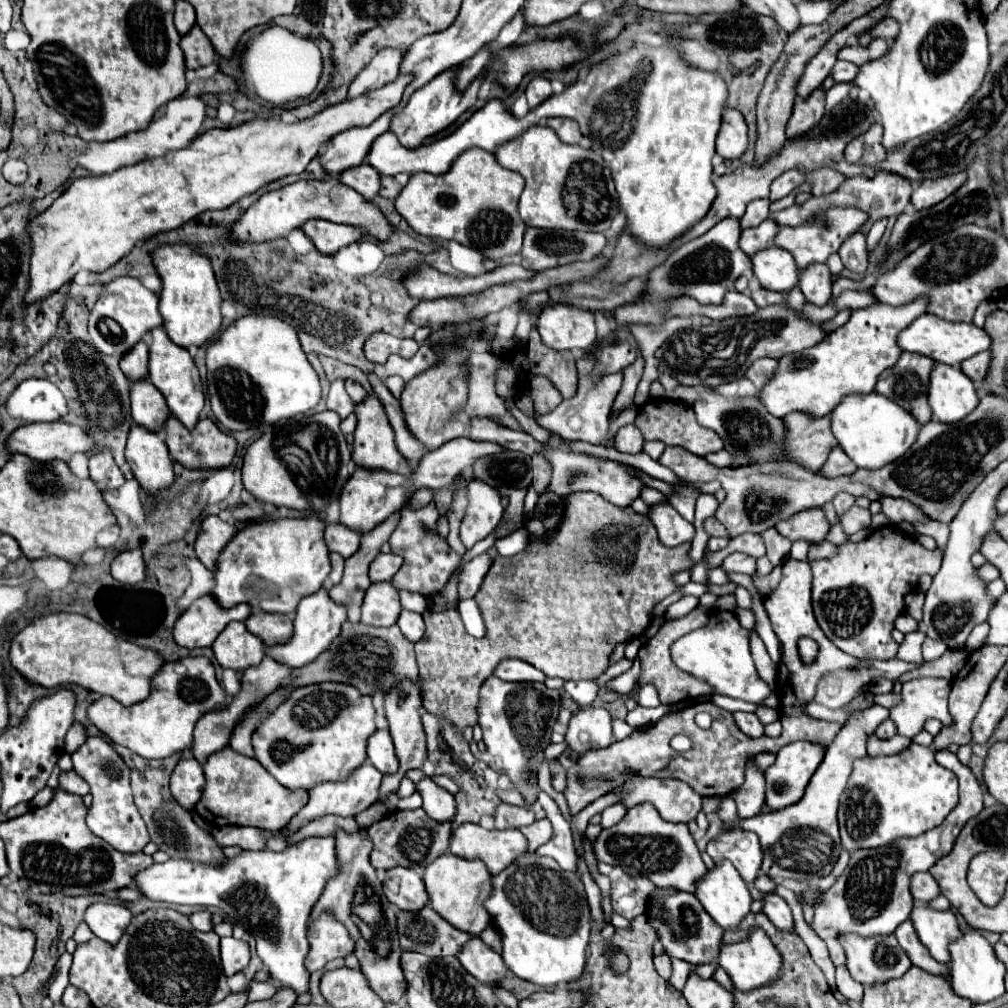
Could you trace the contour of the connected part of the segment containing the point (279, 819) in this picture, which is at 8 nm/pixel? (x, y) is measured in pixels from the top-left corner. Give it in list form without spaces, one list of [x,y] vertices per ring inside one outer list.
[[[224,747],[222,751],[208,757],[204,765],[206,787],[202,799],[196,805],[196,813],[210,825],[238,825],[238,827],[260,827],[268,831],[278,831],[290,823],[290,819],[306,805],[306,789],[286,789],[282,787],[266,769],[246,755]]]

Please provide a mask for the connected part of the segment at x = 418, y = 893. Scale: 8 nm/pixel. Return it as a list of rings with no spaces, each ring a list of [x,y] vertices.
[[[392,867],[384,871],[384,895],[402,911],[418,911],[428,903],[424,881],[414,869]]]

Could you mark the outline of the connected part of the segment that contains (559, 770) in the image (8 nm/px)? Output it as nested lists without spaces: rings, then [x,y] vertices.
[[[557,759],[549,760],[549,765],[552,785],[557,792],[563,793],[566,788],[566,770]]]

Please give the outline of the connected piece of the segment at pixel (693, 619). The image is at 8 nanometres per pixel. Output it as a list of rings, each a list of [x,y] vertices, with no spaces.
[[[698,607],[698,609],[694,609],[694,613],[688,613],[686,617],[666,621],[666,623],[658,629],[656,637],[652,637],[644,647],[640,647],[640,677],[638,677],[638,687],[636,687],[636,691],[632,693],[632,697],[634,697],[636,701],[638,701],[638,695],[636,695],[636,693],[638,693],[640,685],[646,685],[646,683],[650,683],[650,685],[656,687],[660,701],[666,703],[666,705],[680,703],[680,701],[686,701],[686,699],[704,697],[704,695],[714,695],[714,689],[712,689],[708,683],[698,681],[698,679],[692,677],[690,673],[678,669],[678,667],[674,665],[672,657],[670,657],[670,645],[672,645],[676,639],[680,639],[682,635],[686,635],[686,633],[690,633],[690,631],[694,631],[694,629],[704,627],[706,623],[708,623],[708,609]]]

